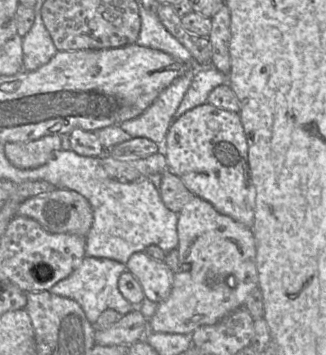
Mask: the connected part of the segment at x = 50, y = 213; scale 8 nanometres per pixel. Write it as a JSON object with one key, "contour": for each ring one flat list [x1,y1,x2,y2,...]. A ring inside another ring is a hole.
{"contour":[[54,189,21,202,16,216,37,221,56,234,86,237,93,224,93,210,85,197,73,190]]}

